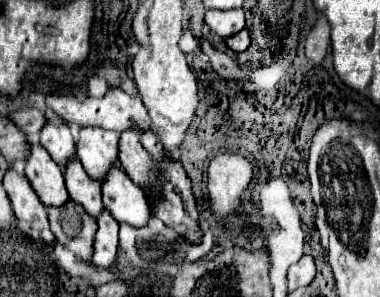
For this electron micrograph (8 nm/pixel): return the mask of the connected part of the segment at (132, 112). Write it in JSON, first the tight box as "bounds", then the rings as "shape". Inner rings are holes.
{"bounds":[45,87,149,133],"shape":[[[109,87],[109,91],[103,97],[92,97],[80,91],[75,91],[74,95],[63,93],[49,93],[45,101],[47,107],[51,107],[67,123],[77,123],[79,127],[101,127],[117,133],[129,127],[141,127],[143,131],[149,129],[149,115],[139,95],[129,95],[119,87]]]}

